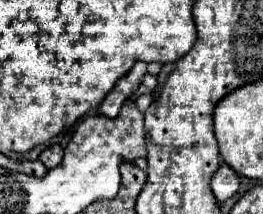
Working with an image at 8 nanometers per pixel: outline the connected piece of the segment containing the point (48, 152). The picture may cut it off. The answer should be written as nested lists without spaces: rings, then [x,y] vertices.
[[[59,144],[47,146],[47,148],[41,152],[41,156],[39,156],[39,160],[41,160],[49,170],[55,168],[55,166],[61,162],[61,158],[63,158],[63,148],[61,148]]]

